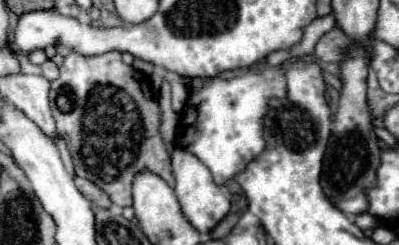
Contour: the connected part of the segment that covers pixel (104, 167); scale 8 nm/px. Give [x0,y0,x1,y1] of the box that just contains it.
[49,51,173,207]

